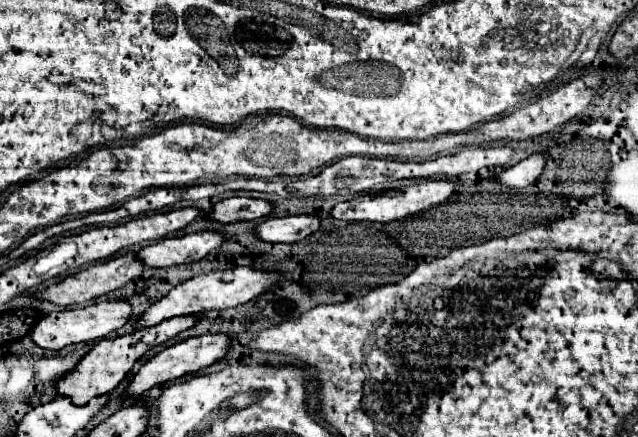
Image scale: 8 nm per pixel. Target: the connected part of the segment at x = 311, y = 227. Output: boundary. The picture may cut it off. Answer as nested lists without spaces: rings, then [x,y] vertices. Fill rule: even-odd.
[[[297,214],[283,218],[267,218],[257,226],[257,236],[265,242],[299,242],[309,234],[317,232],[321,226],[321,218],[315,214]]]

